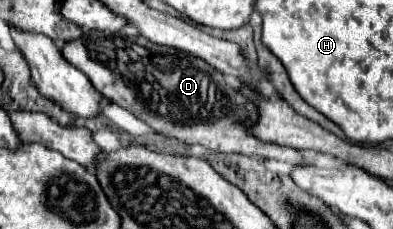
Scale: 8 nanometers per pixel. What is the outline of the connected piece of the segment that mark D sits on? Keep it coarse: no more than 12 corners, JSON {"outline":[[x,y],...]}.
{"outline":[[84,31],[62,53],[160,135],[306,165],[250,135],[256,103],[204,59]]}

